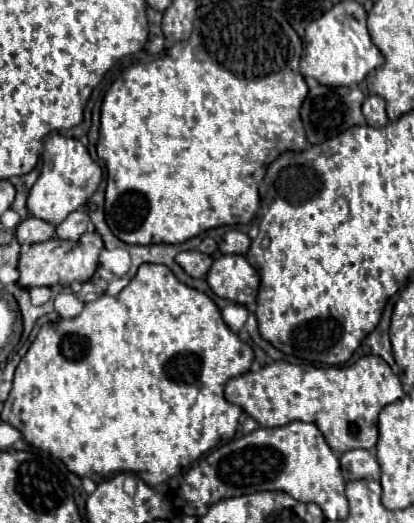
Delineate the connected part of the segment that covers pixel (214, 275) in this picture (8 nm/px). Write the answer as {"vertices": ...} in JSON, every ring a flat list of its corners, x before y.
{"vertices":[[221,254,213,260,207,274,207,284,219,298,249,306,257,300,259,274,245,256]]}

